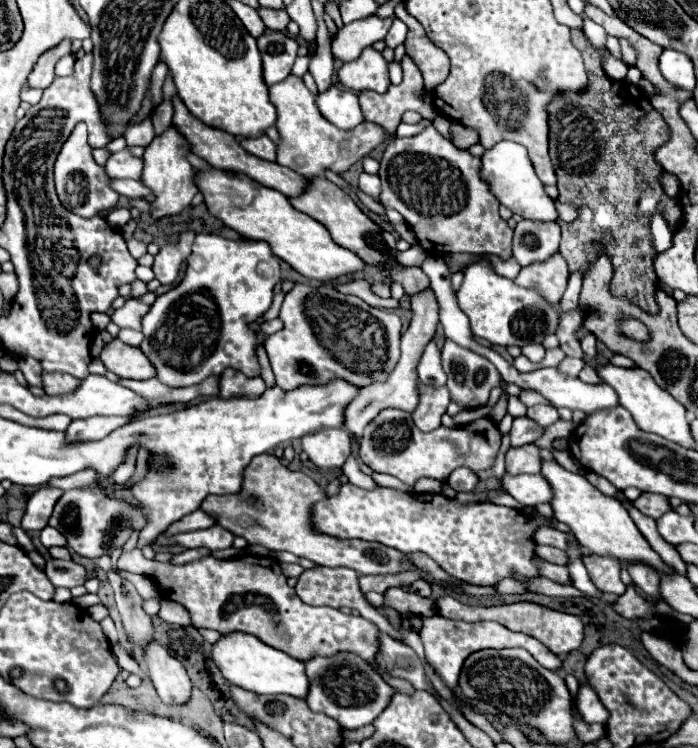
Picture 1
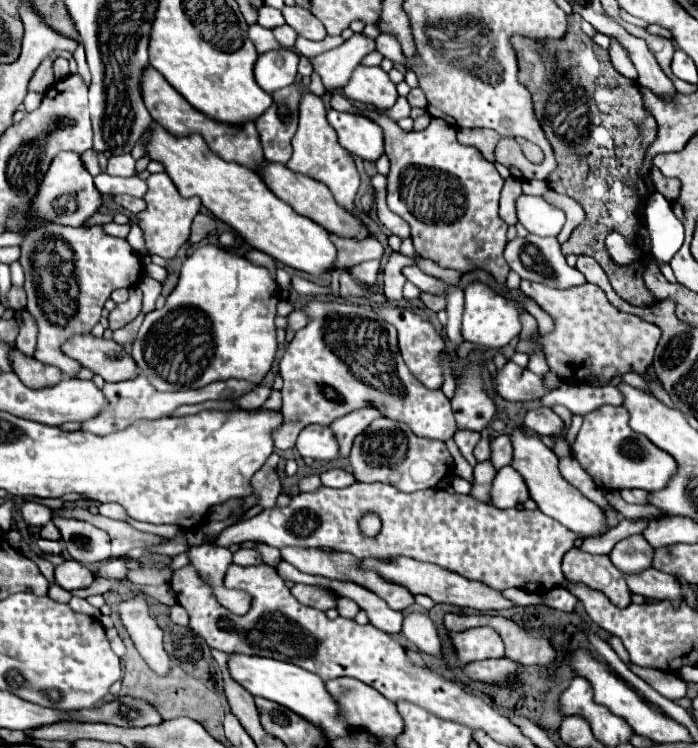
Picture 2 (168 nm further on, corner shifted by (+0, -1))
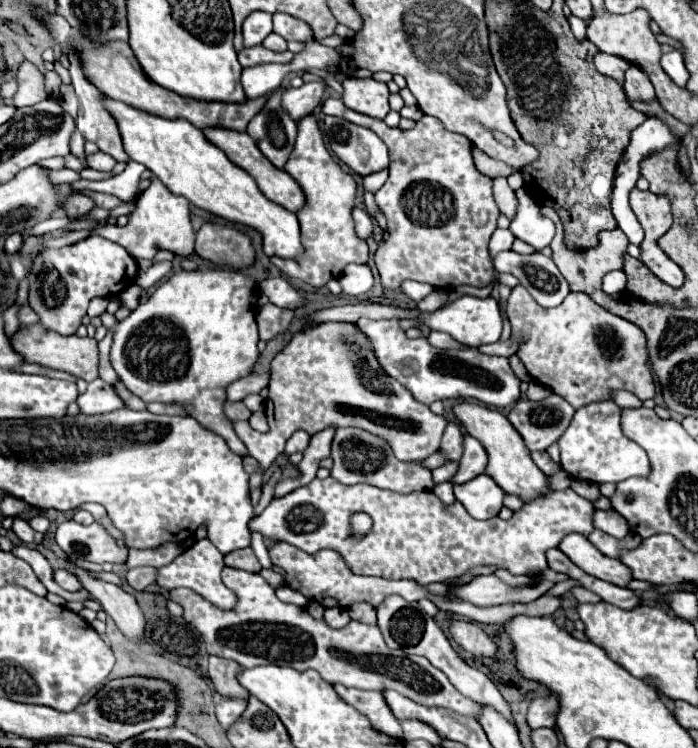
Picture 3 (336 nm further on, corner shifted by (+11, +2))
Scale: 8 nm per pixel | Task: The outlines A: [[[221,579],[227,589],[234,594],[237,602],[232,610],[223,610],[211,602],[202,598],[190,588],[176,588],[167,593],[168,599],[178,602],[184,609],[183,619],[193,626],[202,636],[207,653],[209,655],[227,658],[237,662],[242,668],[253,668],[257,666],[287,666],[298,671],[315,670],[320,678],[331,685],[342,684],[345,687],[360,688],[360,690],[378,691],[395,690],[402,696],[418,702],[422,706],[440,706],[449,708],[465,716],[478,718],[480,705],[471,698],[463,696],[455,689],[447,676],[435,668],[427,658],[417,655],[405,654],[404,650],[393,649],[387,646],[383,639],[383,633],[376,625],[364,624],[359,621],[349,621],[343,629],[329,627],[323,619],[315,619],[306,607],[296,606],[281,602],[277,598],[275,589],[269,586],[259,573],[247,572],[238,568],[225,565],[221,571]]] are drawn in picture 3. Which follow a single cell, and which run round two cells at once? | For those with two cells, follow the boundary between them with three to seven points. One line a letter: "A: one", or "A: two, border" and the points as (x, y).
A: one

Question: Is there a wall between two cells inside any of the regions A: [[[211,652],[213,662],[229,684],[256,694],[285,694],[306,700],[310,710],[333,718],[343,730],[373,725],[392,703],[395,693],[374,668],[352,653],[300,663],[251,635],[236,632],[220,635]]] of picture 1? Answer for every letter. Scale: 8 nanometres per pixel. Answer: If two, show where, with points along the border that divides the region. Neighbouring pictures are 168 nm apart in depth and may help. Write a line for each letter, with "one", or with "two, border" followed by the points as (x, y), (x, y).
A: two, border (305, 663), (305, 674), (309, 683), (306, 699)

